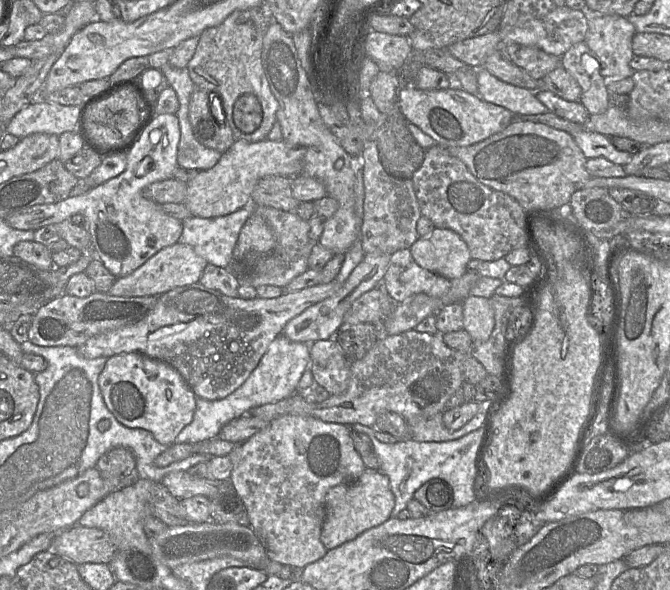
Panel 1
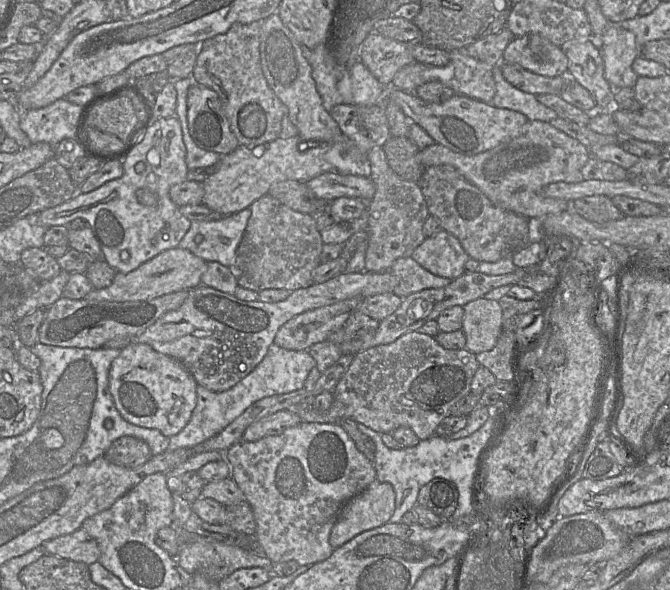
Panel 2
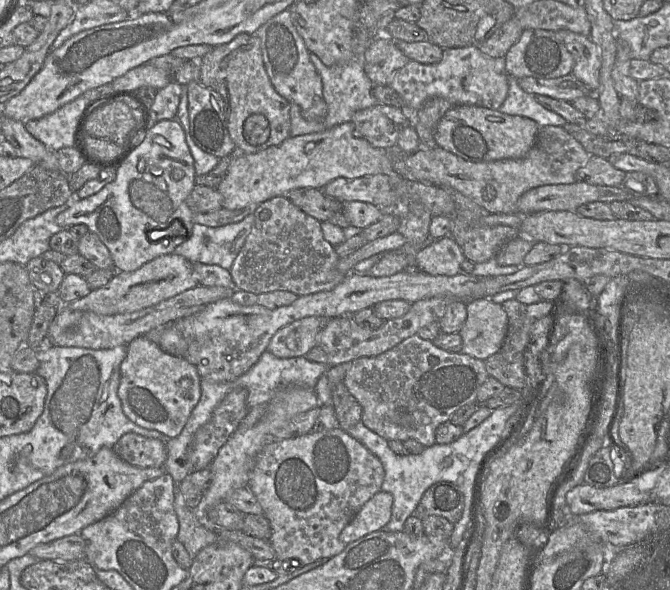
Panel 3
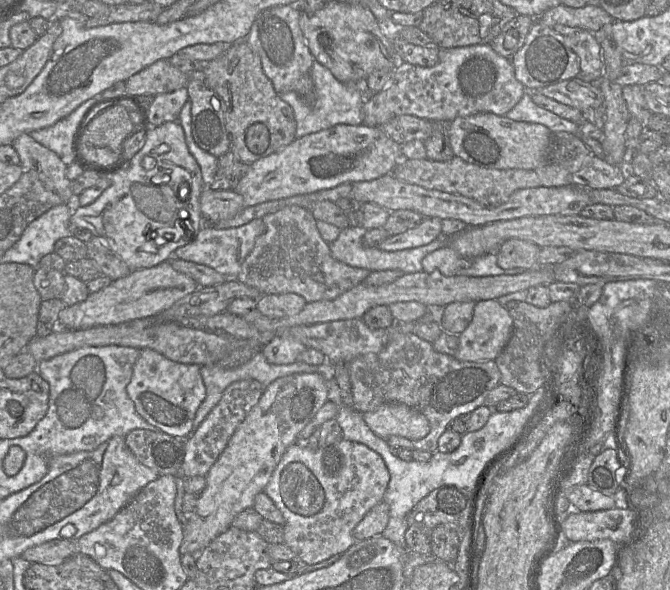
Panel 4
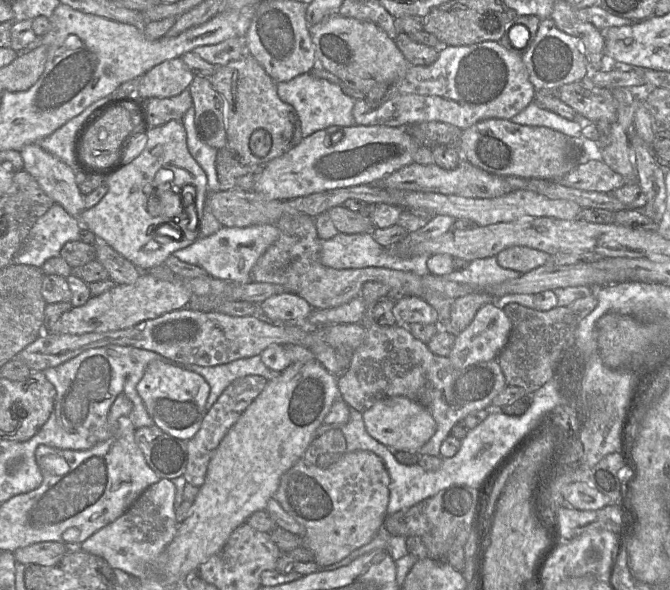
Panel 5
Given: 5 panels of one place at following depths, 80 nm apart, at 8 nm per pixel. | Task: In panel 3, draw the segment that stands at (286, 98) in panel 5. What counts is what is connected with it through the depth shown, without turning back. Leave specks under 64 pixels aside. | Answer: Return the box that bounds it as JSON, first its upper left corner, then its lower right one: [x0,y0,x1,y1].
[290,53,378,137]

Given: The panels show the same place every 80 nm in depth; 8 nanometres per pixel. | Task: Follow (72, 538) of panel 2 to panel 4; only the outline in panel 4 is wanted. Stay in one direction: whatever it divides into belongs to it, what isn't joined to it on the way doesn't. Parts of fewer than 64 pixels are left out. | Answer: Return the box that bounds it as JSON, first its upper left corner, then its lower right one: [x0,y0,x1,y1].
[21,539,77,564]

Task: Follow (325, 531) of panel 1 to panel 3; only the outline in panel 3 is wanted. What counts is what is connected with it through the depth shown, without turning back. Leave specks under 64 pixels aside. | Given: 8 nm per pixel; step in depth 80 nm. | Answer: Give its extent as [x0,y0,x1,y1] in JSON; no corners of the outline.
[339,490,393,544]

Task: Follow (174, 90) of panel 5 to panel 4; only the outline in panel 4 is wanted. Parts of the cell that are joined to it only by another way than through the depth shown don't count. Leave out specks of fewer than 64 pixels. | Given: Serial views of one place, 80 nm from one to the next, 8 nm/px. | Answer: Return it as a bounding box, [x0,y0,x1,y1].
[125,60,190,96]

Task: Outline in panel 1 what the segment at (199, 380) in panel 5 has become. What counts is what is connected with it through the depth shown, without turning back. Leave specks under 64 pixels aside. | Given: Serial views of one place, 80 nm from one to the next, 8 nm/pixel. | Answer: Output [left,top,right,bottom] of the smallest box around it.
[98,353,196,445]

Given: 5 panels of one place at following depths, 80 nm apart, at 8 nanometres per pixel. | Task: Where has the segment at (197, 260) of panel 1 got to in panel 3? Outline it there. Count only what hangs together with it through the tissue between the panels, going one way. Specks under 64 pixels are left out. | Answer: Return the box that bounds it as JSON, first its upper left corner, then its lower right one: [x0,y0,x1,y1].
[65,253,200,315]

